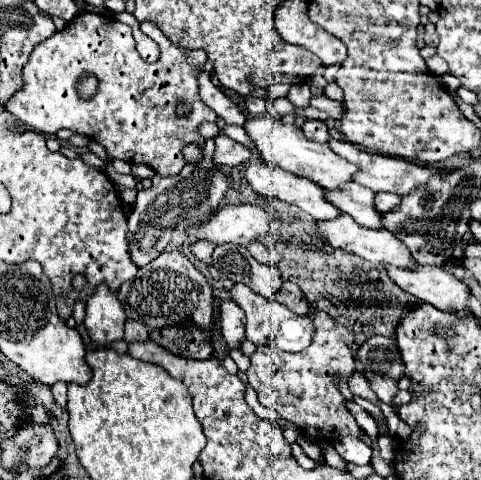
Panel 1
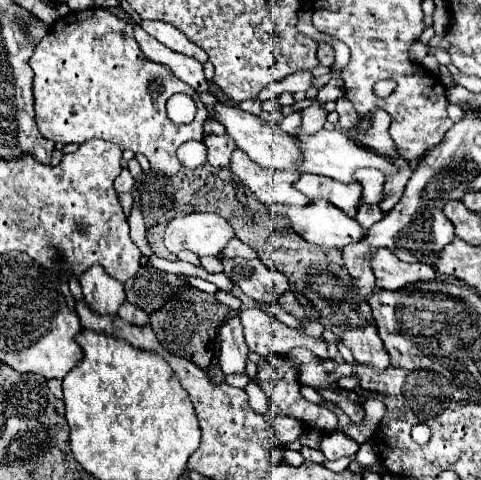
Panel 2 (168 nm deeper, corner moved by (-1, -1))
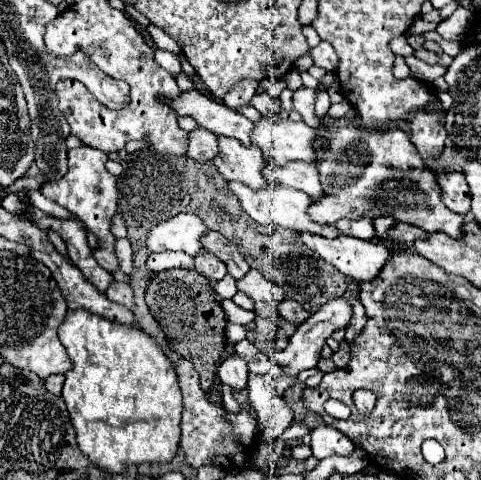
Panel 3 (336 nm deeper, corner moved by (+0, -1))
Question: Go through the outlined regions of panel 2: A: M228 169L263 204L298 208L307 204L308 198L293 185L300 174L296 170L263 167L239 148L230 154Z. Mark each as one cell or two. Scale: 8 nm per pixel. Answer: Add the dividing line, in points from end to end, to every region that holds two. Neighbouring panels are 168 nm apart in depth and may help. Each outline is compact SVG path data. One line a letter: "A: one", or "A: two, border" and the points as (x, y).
A: one

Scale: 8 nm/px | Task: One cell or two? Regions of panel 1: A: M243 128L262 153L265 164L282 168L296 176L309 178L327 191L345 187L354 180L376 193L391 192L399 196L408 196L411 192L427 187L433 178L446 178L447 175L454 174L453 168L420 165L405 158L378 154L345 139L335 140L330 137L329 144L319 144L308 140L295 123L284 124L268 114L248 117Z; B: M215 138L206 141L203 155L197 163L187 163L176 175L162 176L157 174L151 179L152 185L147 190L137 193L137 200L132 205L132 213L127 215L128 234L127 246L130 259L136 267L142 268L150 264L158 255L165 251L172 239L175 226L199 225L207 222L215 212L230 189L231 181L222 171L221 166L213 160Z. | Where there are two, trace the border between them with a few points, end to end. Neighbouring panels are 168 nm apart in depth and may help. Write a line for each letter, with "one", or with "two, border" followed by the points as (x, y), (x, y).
A: two, border (328, 146), (359, 169), (354, 175), (354, 179)
B: one

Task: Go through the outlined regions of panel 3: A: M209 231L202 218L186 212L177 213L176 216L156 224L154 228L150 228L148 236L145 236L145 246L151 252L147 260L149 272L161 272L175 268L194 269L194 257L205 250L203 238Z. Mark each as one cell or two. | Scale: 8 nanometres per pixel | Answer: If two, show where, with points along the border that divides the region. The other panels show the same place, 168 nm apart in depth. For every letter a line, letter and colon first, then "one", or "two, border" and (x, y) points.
A: two, border (151, 253), (176, 250), (186, 252), (193, 257)

